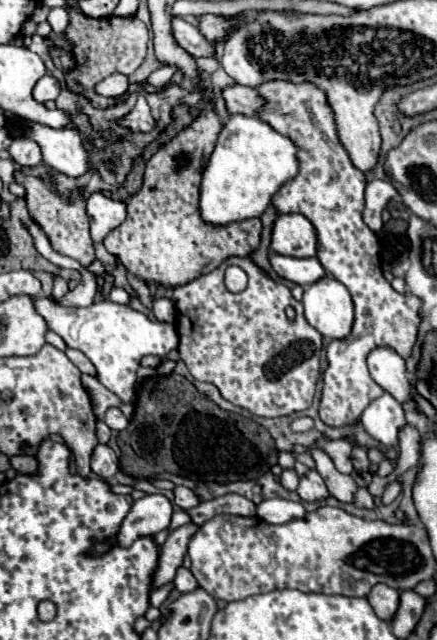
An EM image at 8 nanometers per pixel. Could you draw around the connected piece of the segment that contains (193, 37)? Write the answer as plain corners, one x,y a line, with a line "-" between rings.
175,17
173,19
173,35
175,35
177,43
183,49
187,49
191,55
195,55
195,57
215,57
215,45
209,39
205,39
205,35
201,35
201,31
195,25

